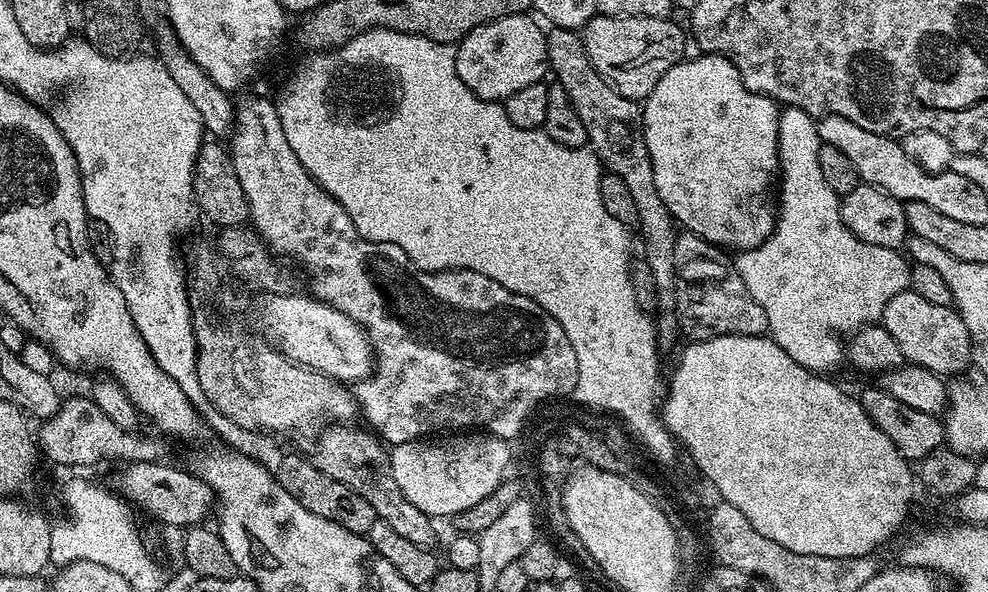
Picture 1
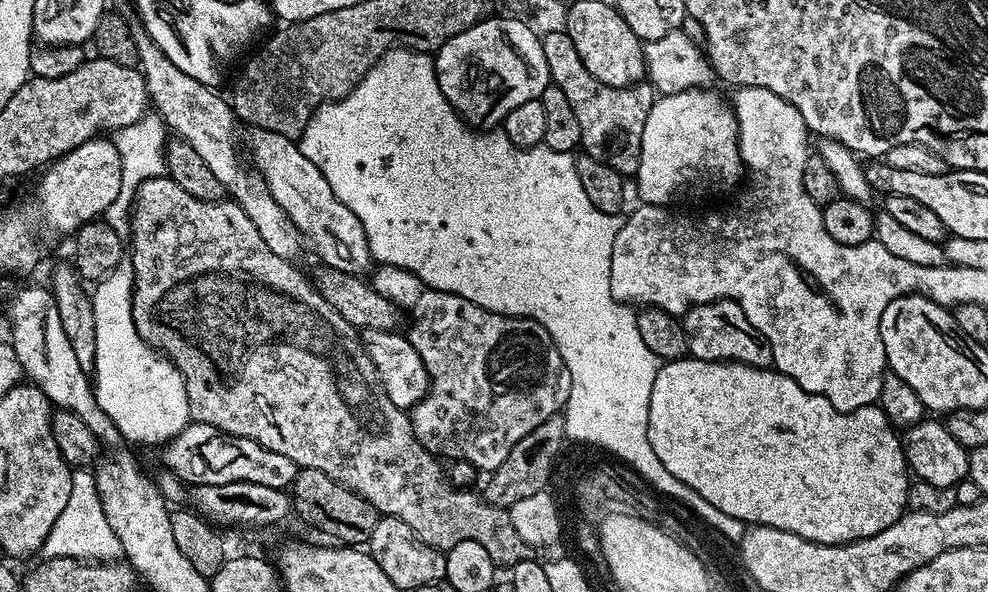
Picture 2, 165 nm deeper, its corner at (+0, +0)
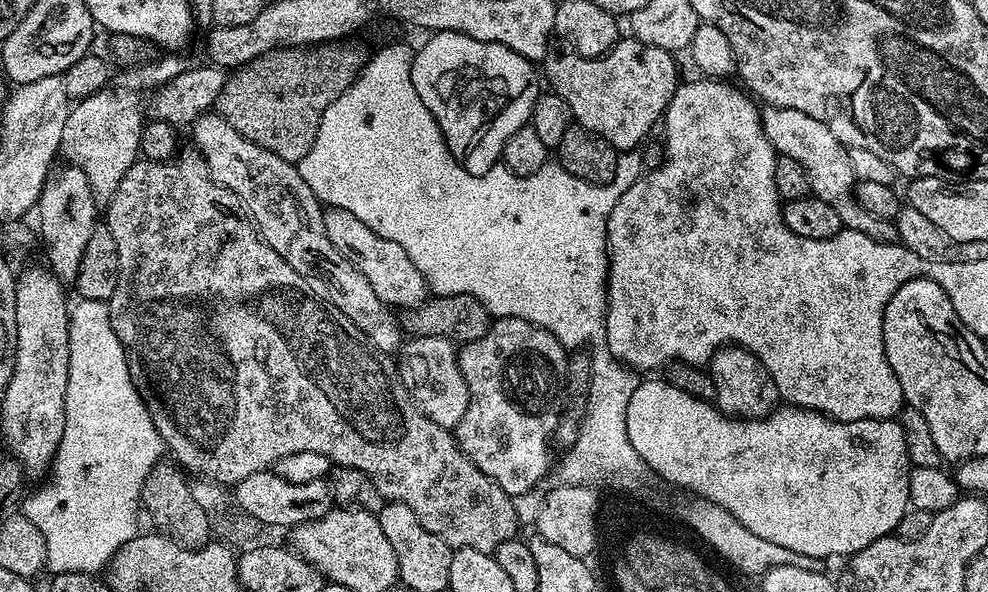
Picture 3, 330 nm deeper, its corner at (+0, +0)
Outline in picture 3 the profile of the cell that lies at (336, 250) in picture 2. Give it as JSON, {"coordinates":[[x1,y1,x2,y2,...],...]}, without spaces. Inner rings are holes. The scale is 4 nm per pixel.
{"coordinates":[[328,208,324,214,324,225,330,242,334,242,334,250,345,256,354,266,354,270,358,270,358,274,362,274,366,282,370,282,374,294,378,294,380,301,388,305,389,309,417,308,429,299,428,283,424,281,418,266,410,262,410,254,406,254,406,250,402,250,398,242,390,242,374,234,374,230,370,230,364,222,354,218,354,214,341,208]]}

